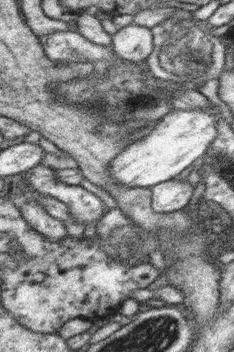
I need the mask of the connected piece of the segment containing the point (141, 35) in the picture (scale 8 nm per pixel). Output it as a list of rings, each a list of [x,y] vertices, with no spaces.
[[[134,23],[119,27],[111,38],[111,47],[115,53],[128,62],[145,61],[154,50],[154,39],[150,28]]]

